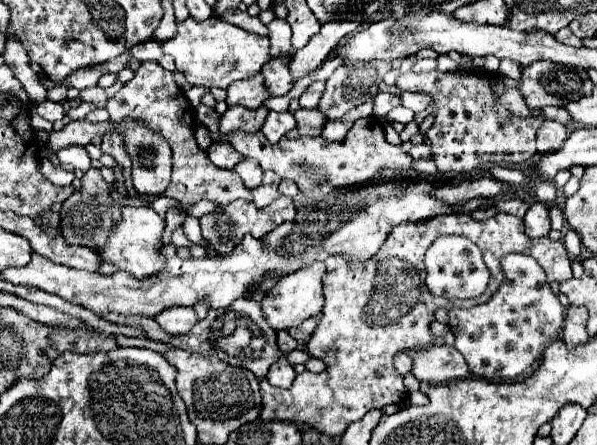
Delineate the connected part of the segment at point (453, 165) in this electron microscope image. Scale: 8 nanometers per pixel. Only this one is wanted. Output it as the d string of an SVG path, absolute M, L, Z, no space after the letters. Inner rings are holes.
M408 72L400 74L396 86L404 92L432 94L436 106L436 120L426 130L432 142L434 162L440 174L472 172L486 162L522 162L536 154L536 130L544 118L516 118L508 110L494 106L492 110L492 82L490 74L478 72L460 76L460 72Z

